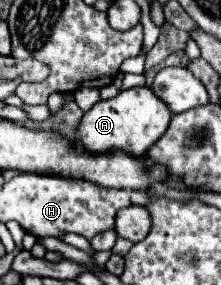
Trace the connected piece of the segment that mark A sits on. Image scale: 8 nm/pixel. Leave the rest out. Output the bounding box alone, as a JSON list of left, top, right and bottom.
[78,86,172,156]

